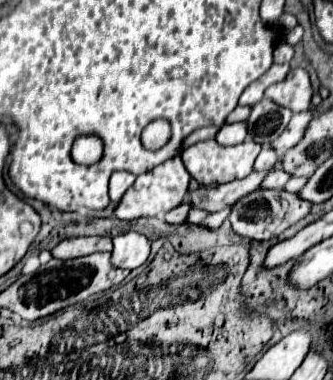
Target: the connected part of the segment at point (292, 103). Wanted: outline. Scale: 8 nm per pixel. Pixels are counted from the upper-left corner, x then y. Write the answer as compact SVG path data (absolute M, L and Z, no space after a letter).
M301 67L291 69L281 83L275 83L265 91L265 97L273 99L277 105L287 107L293 113L313 109L311 105L313 89L309 83L309 73Z

